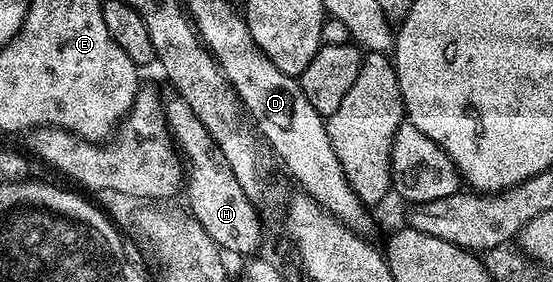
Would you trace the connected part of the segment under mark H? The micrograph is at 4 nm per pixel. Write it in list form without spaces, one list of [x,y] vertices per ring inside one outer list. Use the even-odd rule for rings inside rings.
[[[178,95],[166,98],[165,112],[167,127],[185,158],[185,197],[187,193],[188,205],[186,208],[191,216],[199,220],[201,227],[205,227],[209,239],[216,241],[220,250],[228,254],[229,252],[258,254],[255,252],[263,241],[263,225],[259,222],[258,211],[255,210],[256,202],[238,187],[227,189],[227,181],[229,185],[235,180],[233,171],[227,166],[227,160],[221,155],[217,143],[208,135],[205,126],[198,121],[197,115],[190,109],[185,99]]]

